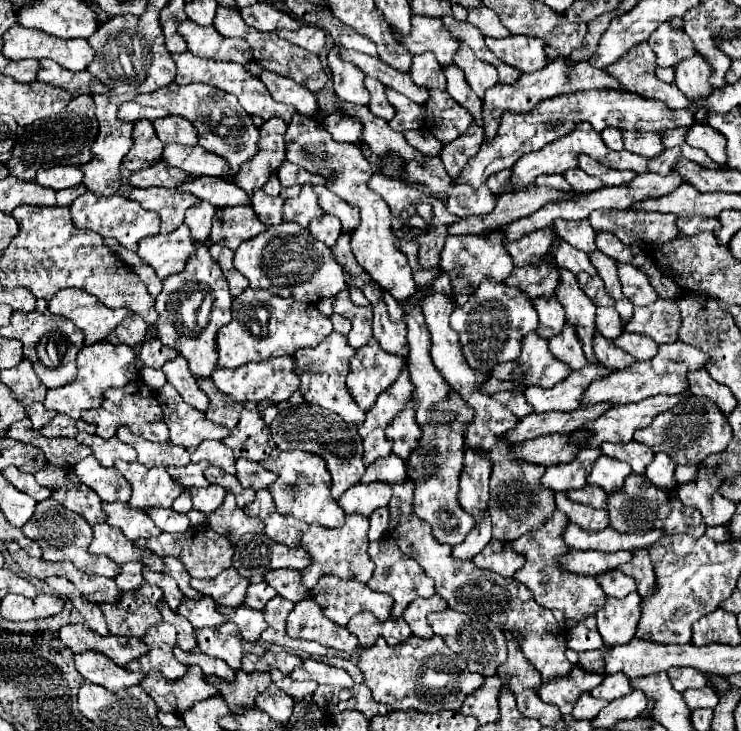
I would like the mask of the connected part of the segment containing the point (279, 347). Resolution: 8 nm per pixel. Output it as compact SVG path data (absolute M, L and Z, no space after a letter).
M246 287L242 295L234 297L234 319L226 327L222 327L218 333L218 367L236 369L250 361L260 361L260 359L278 357L278 355L294 355L302 347L318 345L330 333L332 333L332 321L328 315L318 311L316 303L274 297L270 295L270 291L254 291L254 287Z

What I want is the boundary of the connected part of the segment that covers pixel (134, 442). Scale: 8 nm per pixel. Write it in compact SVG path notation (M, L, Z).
M118 427L116 437L122 443L128 443L136 449L138 461L146 467L184 467L190 463L190 455L194 449L188 447L174 447L170 441L166 443L150 443L148 439L142 439L128 431L126 427Z

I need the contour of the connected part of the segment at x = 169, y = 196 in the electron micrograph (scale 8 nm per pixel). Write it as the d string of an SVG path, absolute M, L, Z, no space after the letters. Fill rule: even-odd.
M134 187L130 191L130 199L138 201L144 209L152 209L160 215L162 219L162 231L160 233L170 233L176 227L184 223L184 213L188 207L198 203L200 199L190 195L190 193L180 193L180 191L170 191L162 187L148 187L148 189L138 189Z

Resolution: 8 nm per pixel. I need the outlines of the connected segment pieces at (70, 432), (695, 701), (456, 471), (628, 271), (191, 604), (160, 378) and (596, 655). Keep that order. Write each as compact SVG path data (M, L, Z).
M58 413L50 423L40 430L40 433L48 438L60 437L60 435L76 437L76 433L80 433L81 431L95 434L96 427L85 421L72 421L68 415Z
M710 685L702 687L702 689L690 689L690 691L684 691L682 693L686 705L694 711L694 709L702 709L702 707L708 707L708 709L714 709L718 705L718 695L714 693L714 689Z
M450 391L450 399L440 403L438 409L456 411L458 417L450 429L442 425L422 427L422 439L408 459L408 475L412 475L410 479L416 483L414 513L432 525L432 535L440 543L458 545L476 525L476 519L458 503L458 477L464 467L464 425L472 419L472 409L466 407L466 403L454 391Z
M618 263L618 277L622 283L622 293L634 303L634 305L648 305L656 301L656 291L646 279L644 271L638 271L638 267L630 267L628 263Z
M202 597L202 599L182 599L178 613L186 617L194 629L204 627L218 627L218 623L224 623L224 617L218 613L214 599Z
M142 367L140 375L142 375L142 381L144 381L146 385L150 385L154 391L158 391L158 389L166 383L166 377L164 377L164 373L162 373L160 369Z
M608 647L600 649L600 651L586 651L586 653L580 653L580 661L578 665L584 667L586 671L594 671L594 673L602 673L602 655Z

